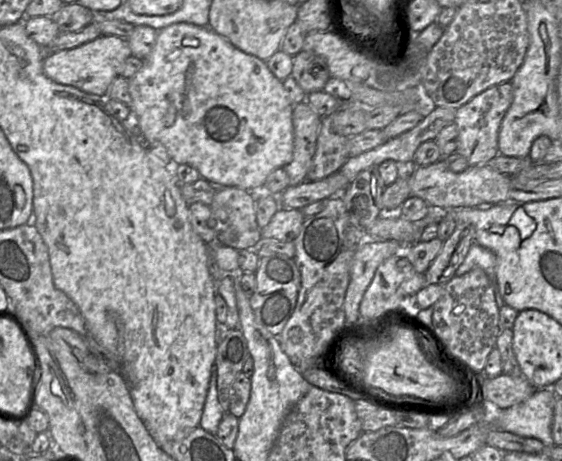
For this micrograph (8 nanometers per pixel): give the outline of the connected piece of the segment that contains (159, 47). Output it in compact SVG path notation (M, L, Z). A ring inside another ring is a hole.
M181 22L156 31L158 33L155 46L143 60L141 69L133 77L128 79L129 93L132 98L132 122L138 125L149 141L161 142L176 163L194 167L198 170L201 177L213 184L217 190L224 187L262 190L271 172L286 166L293 159L294 128L292 114L294 106L284 89L283 82L275 77L264 60L241 51L209 27L200 27L191 23Z

